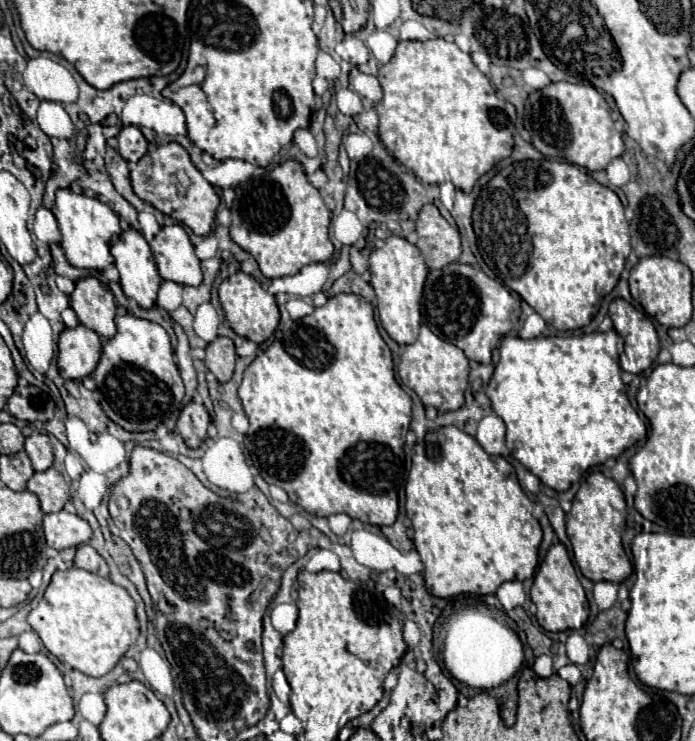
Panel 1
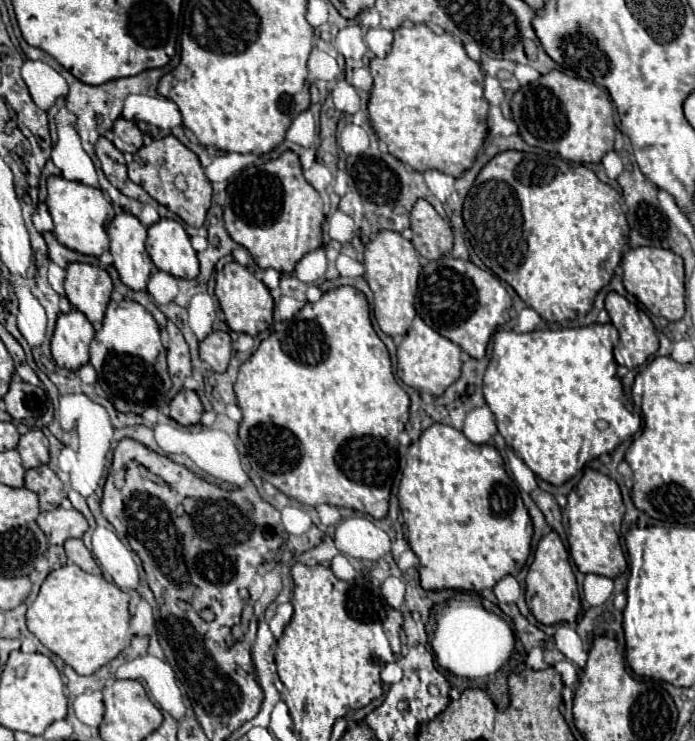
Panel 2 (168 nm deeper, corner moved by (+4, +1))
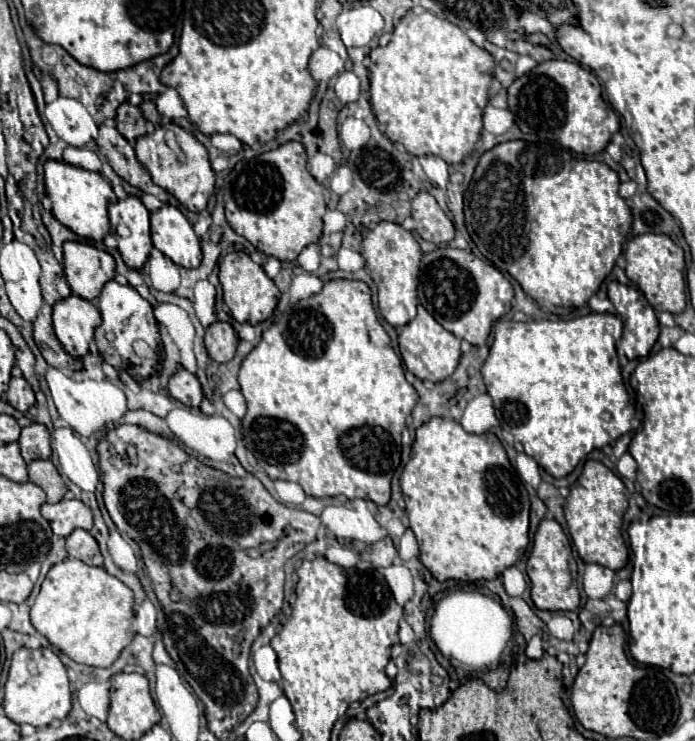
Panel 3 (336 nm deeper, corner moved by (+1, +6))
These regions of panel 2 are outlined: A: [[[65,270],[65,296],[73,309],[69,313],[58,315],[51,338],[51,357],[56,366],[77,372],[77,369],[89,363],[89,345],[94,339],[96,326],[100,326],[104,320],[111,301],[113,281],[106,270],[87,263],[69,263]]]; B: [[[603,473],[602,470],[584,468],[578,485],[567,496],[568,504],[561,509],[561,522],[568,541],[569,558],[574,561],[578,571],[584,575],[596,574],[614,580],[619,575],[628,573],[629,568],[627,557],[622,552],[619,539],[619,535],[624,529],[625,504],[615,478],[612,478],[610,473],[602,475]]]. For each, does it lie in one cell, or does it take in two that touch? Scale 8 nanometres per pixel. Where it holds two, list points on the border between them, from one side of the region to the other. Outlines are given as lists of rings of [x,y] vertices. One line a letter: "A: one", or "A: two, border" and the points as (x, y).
A: two, border (73, 308), (79, 310), (96, 325)
B: one

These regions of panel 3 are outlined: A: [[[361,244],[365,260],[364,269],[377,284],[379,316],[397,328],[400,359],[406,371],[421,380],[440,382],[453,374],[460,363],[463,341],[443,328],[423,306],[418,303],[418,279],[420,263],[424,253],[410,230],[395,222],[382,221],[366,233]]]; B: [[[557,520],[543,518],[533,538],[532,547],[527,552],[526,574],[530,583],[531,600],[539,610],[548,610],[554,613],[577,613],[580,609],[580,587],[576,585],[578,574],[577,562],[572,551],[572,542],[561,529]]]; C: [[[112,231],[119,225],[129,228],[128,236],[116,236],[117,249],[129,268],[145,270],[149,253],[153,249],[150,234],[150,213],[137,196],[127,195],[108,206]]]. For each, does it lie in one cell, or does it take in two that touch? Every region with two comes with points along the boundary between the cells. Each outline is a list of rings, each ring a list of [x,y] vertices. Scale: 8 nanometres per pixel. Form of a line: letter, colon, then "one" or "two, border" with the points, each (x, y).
A: two, border (418, 304), (415, 309), (415, 315), (399, 330)
B: one
C: one

